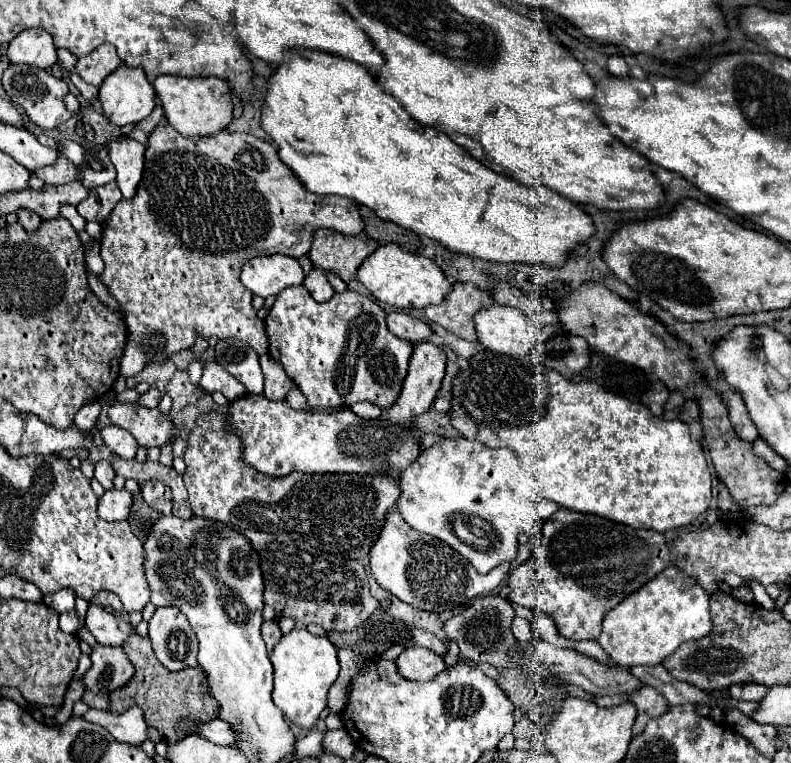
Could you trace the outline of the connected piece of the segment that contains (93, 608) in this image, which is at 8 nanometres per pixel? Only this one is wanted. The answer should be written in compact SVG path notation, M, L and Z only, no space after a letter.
M89 604L85 626L95 636L97 644L107 646L121 646L133 632L131 624L123 622L121 618L117 618L115 614L107 612L103 606L97 604Z

